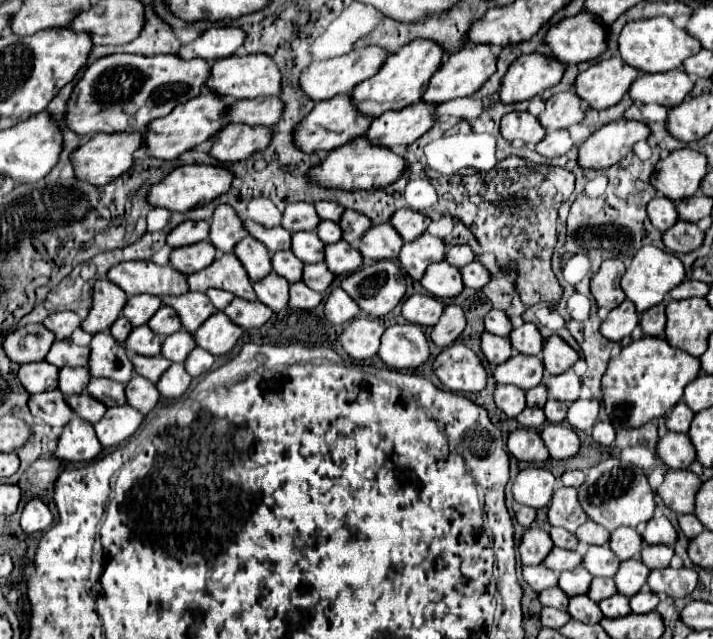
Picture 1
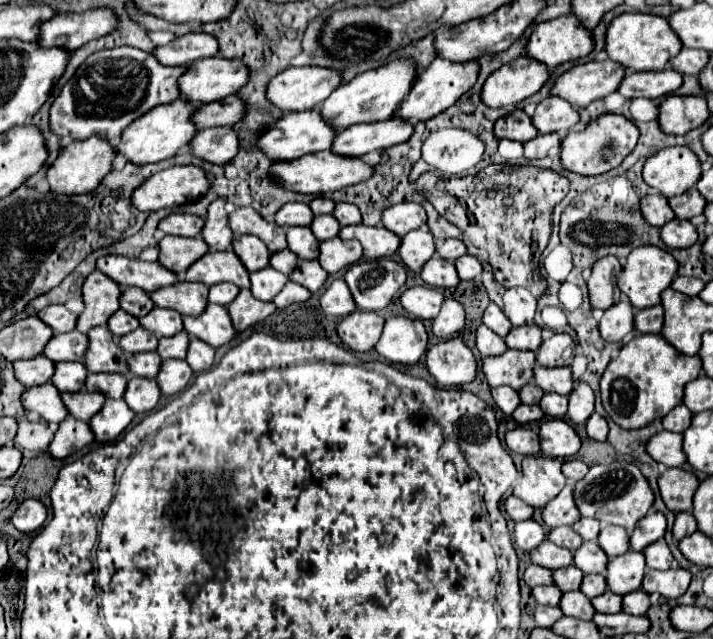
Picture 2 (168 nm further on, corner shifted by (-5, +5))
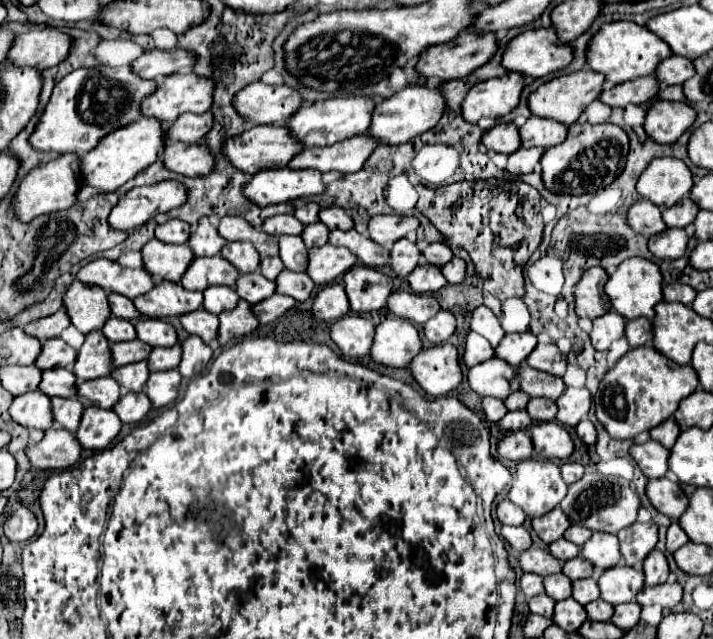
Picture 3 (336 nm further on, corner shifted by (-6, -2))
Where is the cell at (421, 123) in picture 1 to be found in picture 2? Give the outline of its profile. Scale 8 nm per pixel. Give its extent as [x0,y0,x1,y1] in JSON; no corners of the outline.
[331,118,413,158]

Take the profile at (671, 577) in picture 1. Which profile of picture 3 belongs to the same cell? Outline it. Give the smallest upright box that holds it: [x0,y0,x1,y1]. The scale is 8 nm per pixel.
[636,583,682,607]

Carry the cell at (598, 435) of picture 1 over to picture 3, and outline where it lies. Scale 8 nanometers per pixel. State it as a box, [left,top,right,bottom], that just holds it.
[576,419,598,445]

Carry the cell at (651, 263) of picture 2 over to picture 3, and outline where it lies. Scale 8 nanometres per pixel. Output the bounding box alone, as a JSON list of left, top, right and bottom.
[604,257,664,321]

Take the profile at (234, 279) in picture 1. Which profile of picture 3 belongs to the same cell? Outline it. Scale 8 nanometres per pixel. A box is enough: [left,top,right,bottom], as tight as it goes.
[180,255,240,291]

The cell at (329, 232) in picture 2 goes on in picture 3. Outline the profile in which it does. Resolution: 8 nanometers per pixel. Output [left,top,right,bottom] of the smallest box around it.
[302,221,330,249]

